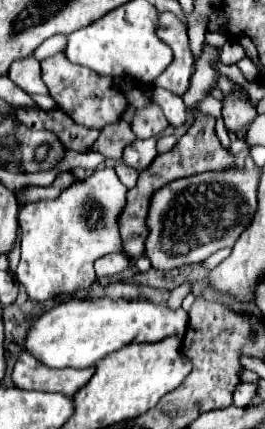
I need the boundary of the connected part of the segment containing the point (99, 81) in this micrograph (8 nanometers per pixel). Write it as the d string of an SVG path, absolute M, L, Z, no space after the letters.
M59 51L57 55L43 59L41 69L43 69L43 81L49 89L49 95L57 103L57 109L65 111L77 125L89 129L103 129L109 123L117 123L129 107L125 95L115 87L113 77L99 75L93 69L71 63L65 57L65 51Z

